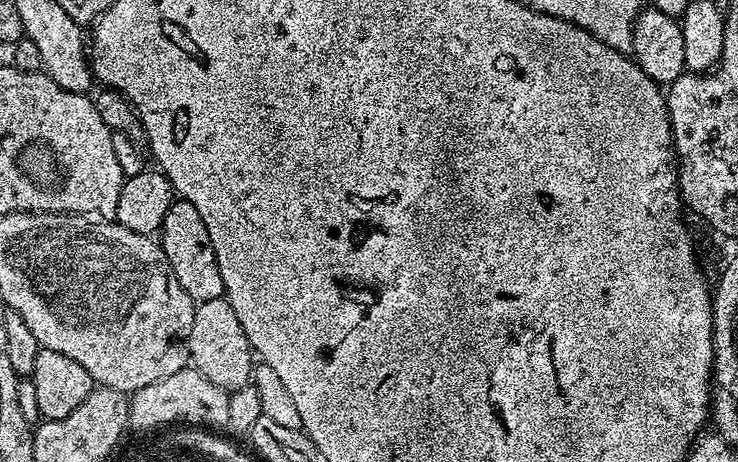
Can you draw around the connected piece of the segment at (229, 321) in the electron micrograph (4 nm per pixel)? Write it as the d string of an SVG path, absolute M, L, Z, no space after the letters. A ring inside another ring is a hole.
M227 298L196 305L194 326L190 326L188 339L188 359L191 367L206 374L214 386L223 388L229 394L250 383L254 371L254 353L246 338L246 330L242 330L242 322L238 322L238 314L234 314L234 306L230 306Z

